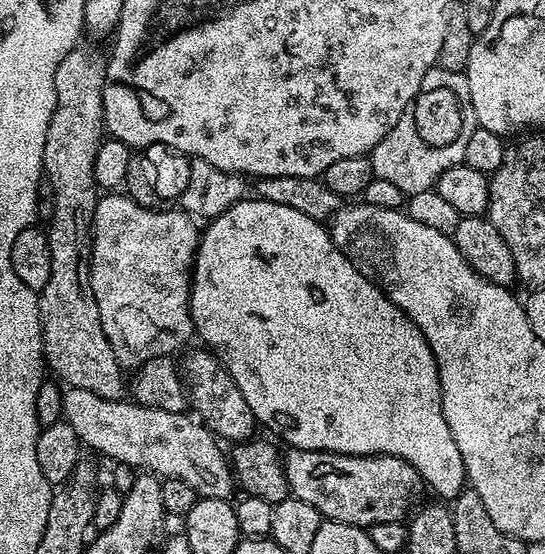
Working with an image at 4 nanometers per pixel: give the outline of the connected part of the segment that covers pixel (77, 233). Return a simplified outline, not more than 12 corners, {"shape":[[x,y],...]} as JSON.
{"shape":[[107,56],[56,69],[42,170],[52,273],[38,296],[45,366],[121,400],[90,241]]}

